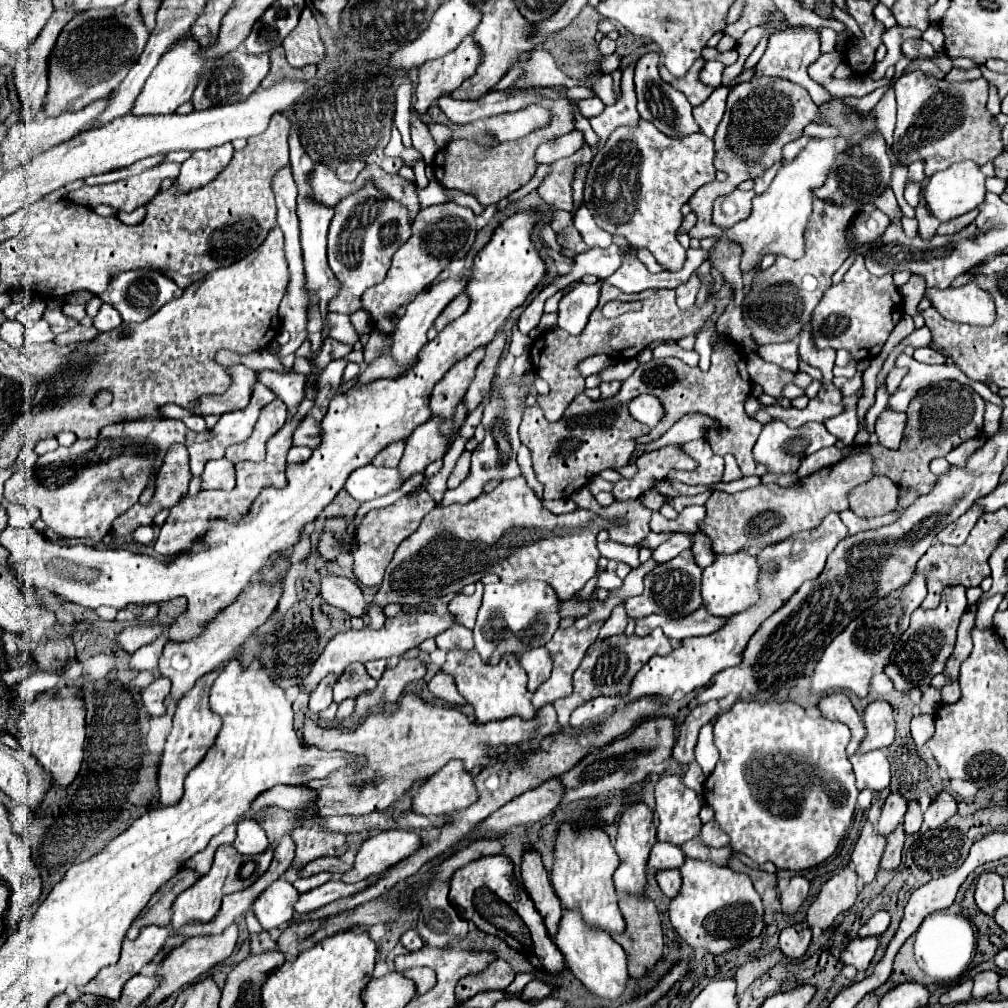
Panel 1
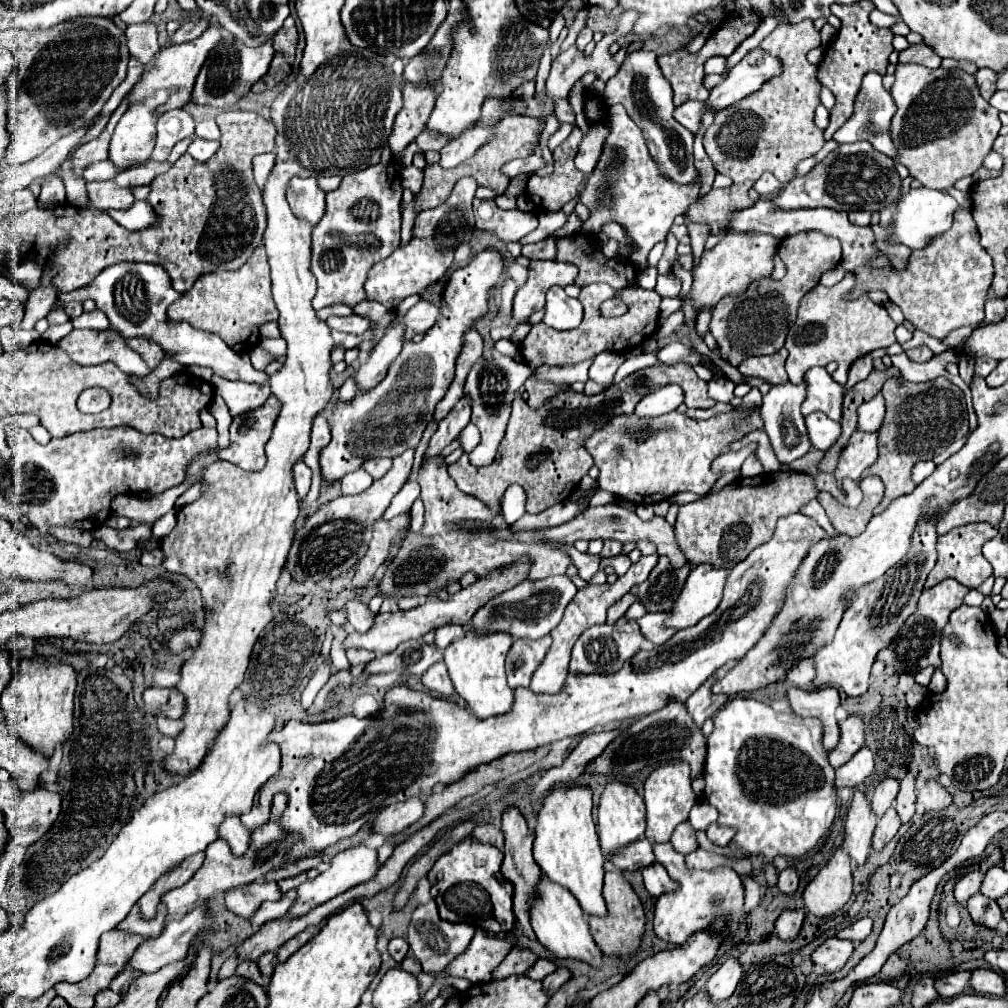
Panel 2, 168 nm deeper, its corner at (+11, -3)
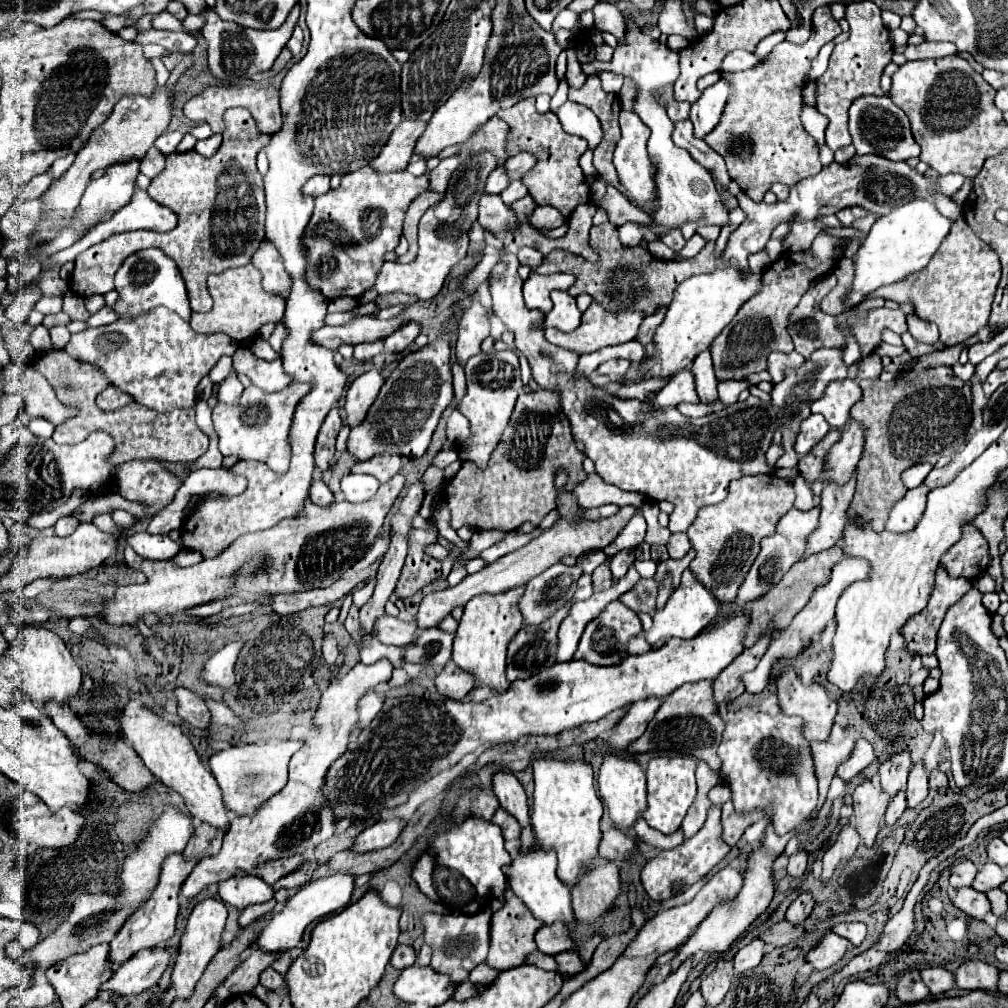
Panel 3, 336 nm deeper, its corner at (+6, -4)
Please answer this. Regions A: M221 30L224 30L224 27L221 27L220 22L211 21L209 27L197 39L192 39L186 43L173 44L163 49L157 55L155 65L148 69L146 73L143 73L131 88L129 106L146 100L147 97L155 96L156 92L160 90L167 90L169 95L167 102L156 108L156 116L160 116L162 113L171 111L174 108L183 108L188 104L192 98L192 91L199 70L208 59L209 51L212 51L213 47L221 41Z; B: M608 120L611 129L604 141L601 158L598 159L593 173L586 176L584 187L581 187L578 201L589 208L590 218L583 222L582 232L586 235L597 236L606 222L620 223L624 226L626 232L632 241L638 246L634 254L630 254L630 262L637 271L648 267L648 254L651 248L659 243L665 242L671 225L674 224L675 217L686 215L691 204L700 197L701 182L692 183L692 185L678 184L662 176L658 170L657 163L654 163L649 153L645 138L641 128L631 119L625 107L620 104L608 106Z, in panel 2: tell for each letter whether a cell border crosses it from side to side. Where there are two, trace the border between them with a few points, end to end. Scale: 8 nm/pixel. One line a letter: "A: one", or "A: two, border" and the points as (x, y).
A: one
B: one

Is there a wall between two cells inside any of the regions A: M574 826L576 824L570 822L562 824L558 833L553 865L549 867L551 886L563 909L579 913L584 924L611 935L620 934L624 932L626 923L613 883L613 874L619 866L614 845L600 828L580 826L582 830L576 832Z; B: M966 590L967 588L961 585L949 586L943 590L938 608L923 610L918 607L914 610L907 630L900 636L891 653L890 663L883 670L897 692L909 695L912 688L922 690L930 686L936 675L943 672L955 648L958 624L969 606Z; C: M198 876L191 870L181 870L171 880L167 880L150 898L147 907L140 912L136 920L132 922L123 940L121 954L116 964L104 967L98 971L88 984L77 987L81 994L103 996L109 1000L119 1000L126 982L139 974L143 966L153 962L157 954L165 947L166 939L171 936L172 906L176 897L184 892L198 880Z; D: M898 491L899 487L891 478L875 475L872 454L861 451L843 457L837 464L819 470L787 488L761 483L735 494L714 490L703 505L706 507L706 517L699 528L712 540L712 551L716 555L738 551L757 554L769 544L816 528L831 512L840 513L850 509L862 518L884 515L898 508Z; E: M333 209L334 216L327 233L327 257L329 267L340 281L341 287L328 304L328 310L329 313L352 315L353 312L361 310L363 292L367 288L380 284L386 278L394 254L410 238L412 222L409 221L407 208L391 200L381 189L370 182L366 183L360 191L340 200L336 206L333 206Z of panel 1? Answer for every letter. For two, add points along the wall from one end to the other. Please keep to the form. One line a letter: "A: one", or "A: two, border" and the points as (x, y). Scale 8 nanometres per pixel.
A: one
B: one
C: two, border (169, 928), (151, 923), (146, 925), (132, 940), (125, 939)
D: two, border (875, 475), (856, 485), (848, 493), (849, 508)
E: one

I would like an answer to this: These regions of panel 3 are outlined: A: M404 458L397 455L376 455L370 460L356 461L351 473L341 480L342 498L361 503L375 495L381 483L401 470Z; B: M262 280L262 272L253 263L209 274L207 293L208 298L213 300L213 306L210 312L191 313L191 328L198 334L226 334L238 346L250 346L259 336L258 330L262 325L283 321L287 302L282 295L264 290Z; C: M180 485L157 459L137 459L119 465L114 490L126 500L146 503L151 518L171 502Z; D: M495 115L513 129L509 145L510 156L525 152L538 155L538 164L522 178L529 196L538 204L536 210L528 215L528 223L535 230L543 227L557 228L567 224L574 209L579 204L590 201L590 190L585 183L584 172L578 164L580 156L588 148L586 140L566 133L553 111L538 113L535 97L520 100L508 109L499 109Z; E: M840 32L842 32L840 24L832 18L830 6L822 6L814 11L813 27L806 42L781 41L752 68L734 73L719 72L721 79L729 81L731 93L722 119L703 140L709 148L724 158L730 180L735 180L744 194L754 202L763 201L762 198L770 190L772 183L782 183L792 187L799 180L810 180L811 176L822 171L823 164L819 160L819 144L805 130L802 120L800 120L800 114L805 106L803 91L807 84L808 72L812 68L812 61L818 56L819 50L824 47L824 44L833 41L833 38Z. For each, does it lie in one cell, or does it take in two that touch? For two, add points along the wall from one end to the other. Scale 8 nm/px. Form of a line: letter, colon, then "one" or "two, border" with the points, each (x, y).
A: two, border (351, 473), (365, 473), (381, 482)
B: one
C: one
D: two, border (537, 206), (551, 205), (567, 217)
E: one

